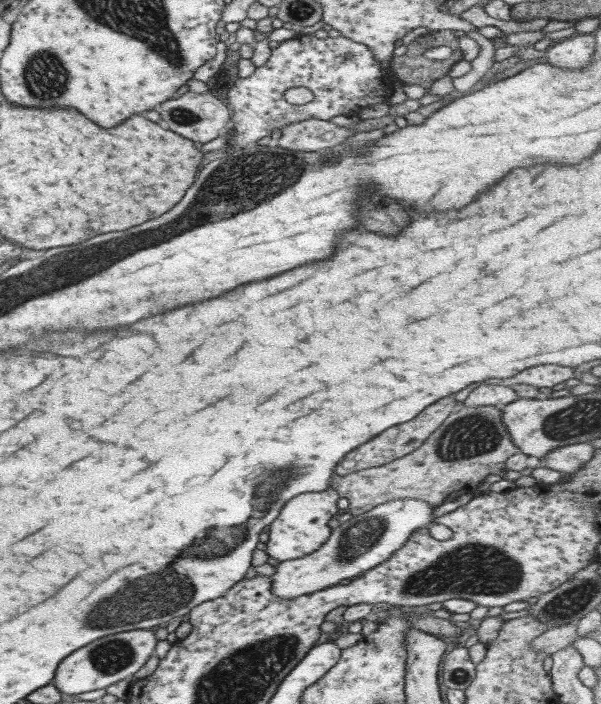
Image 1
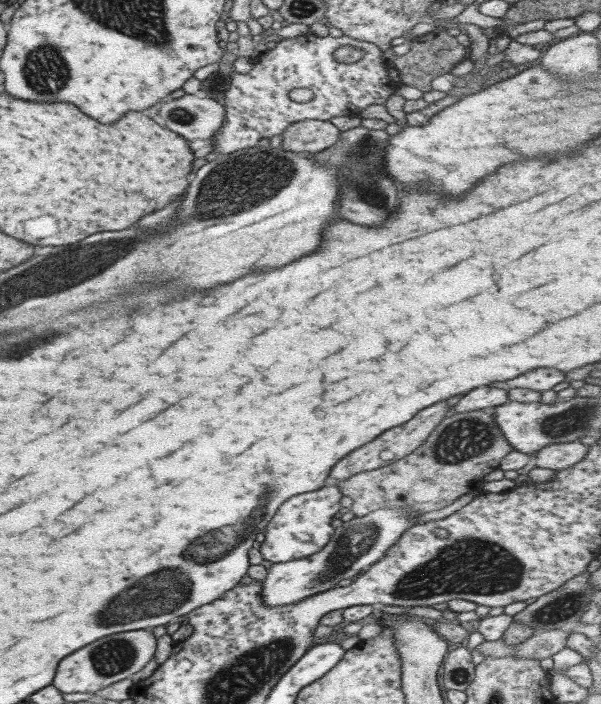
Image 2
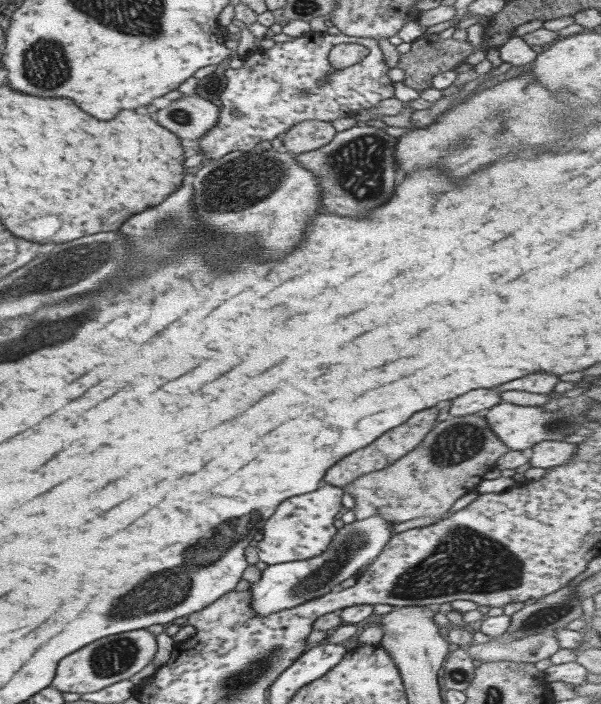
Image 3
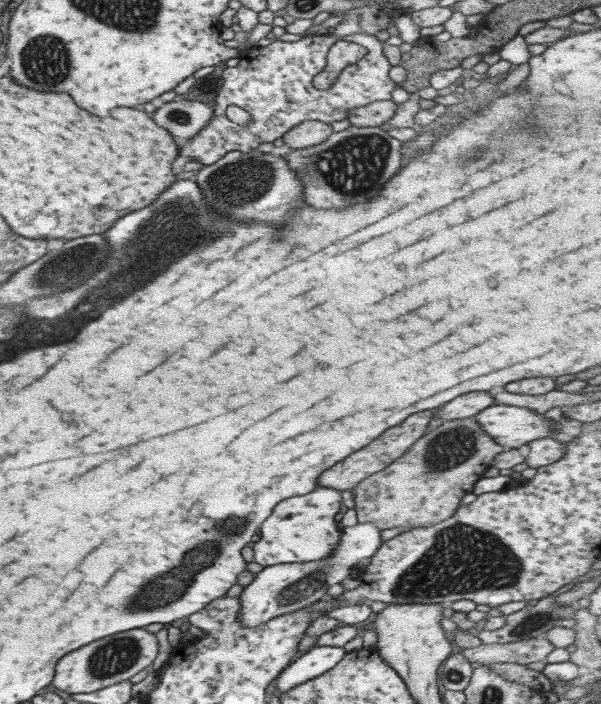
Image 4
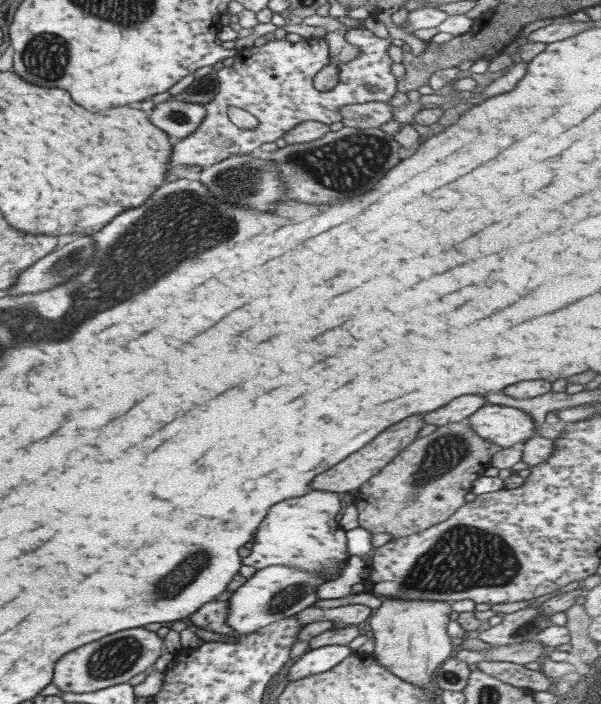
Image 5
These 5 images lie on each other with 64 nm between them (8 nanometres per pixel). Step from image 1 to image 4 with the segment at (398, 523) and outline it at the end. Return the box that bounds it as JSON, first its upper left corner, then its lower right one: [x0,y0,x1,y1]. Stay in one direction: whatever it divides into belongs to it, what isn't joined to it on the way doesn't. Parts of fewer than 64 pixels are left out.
[238,522,381,628]

